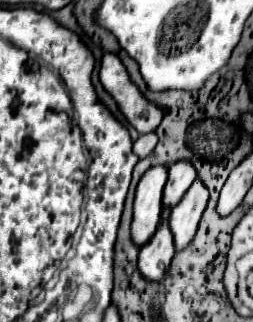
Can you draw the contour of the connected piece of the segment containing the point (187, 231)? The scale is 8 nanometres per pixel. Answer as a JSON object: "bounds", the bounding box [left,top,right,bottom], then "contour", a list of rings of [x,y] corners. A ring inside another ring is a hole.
{"bounds":[168,180,208,252],"contour":[[[196,180],[192,184],[192,188],[184,194],[184,200],[180,200],[180,204],[176,208],[172,208],[168,226],[174,236],[176,252],[184,250],[192,242],[192,238],[198,230],[200,216],[206,208],[206,202],[208,202],[208,190],[204,188],[204,184],[200,180]]]}

